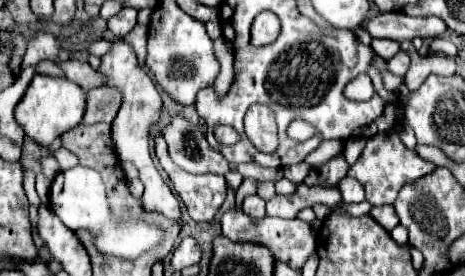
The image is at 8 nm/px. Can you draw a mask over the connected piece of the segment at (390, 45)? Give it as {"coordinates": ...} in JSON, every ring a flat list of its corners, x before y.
{"coordinates":[[373,40,373,42,371,42,371,48,373,48,379,56,383,56,385,60,393,58,393,56,401,50,395,40]]}

